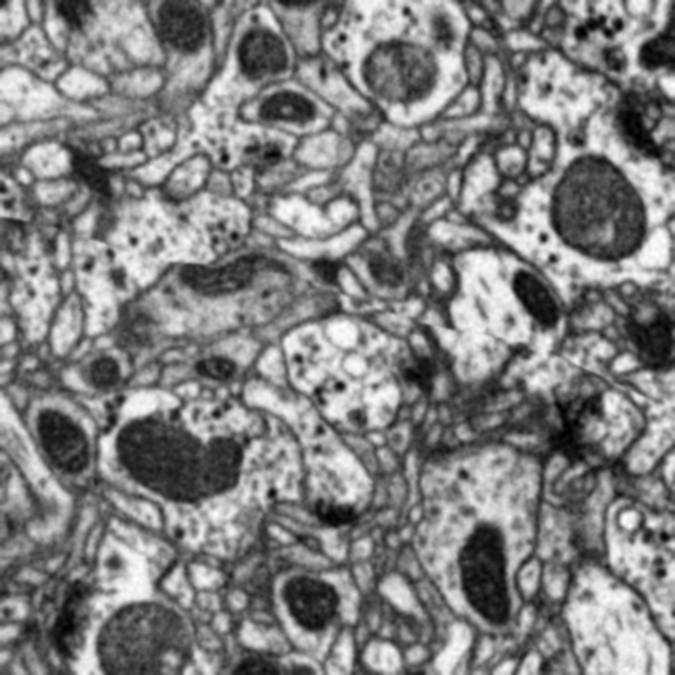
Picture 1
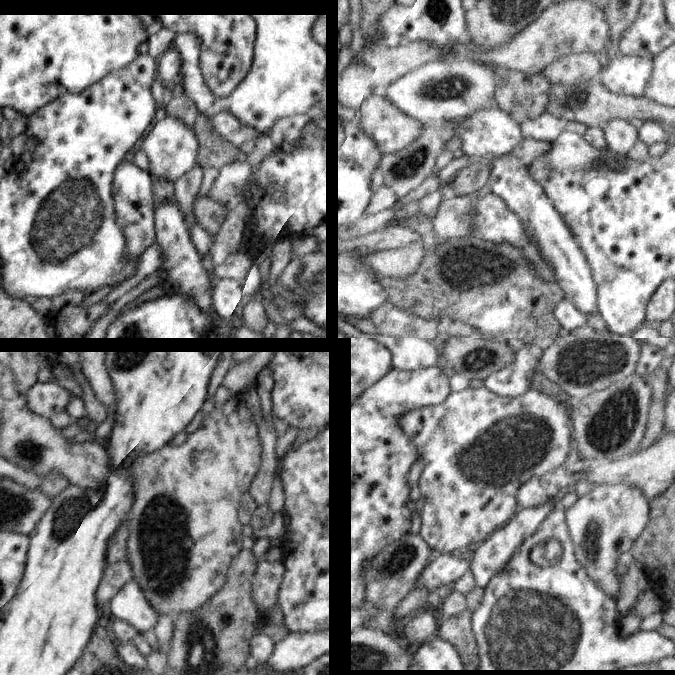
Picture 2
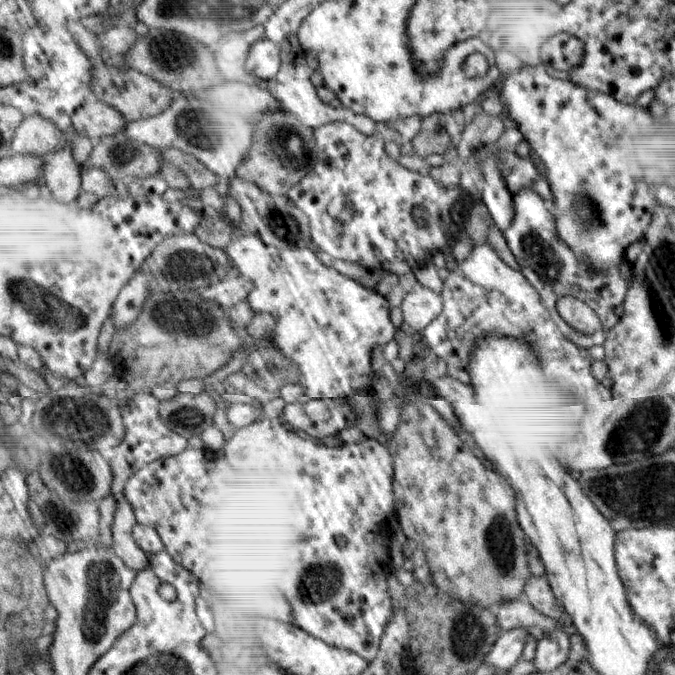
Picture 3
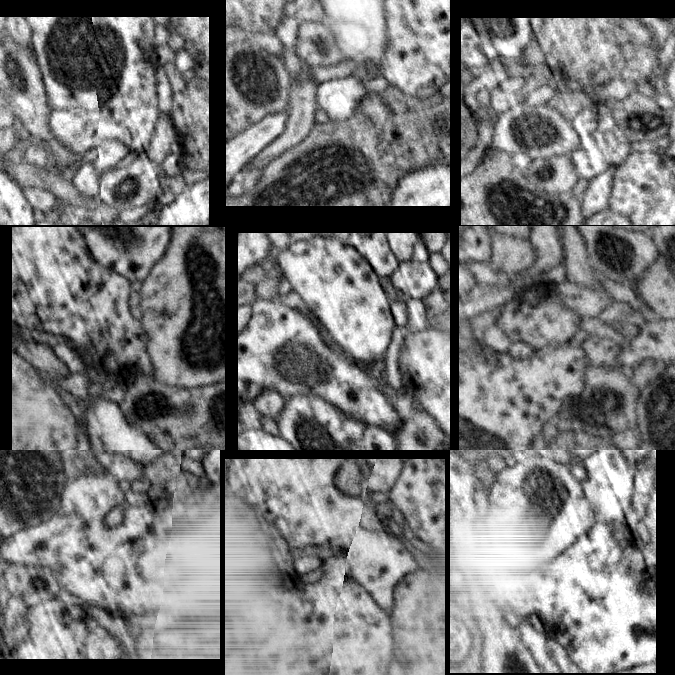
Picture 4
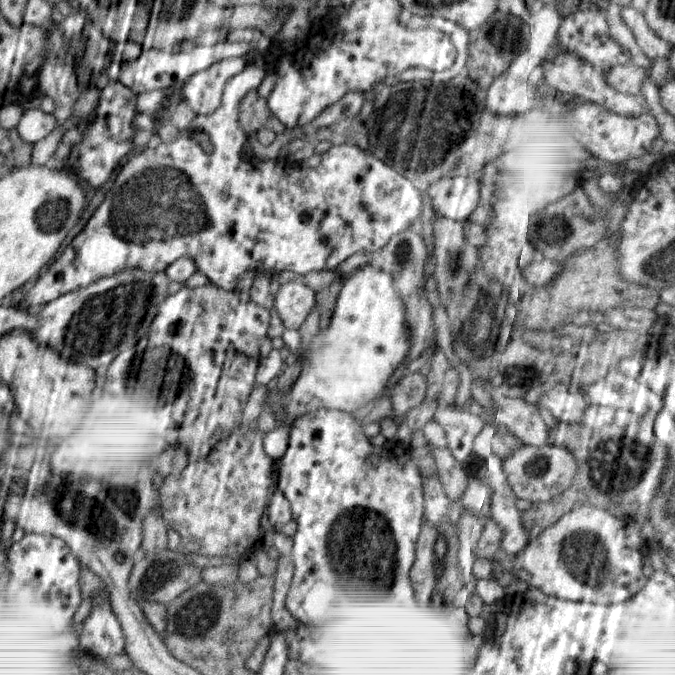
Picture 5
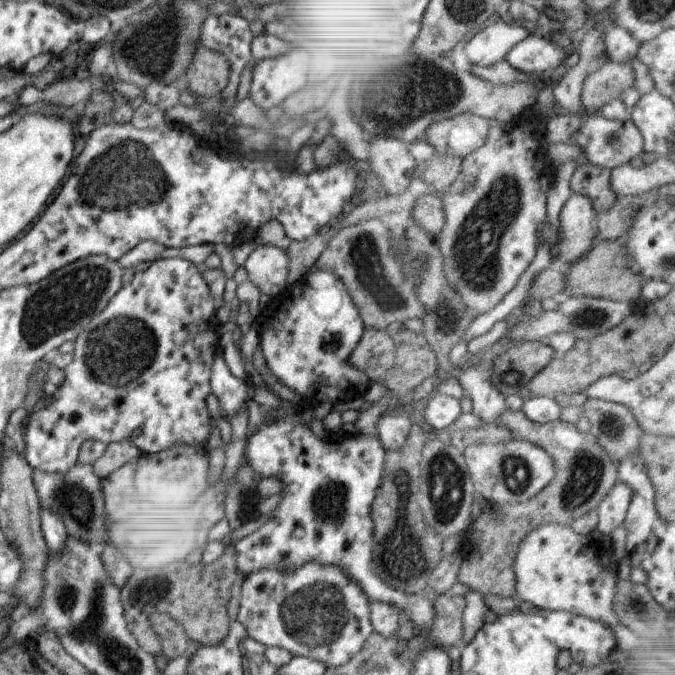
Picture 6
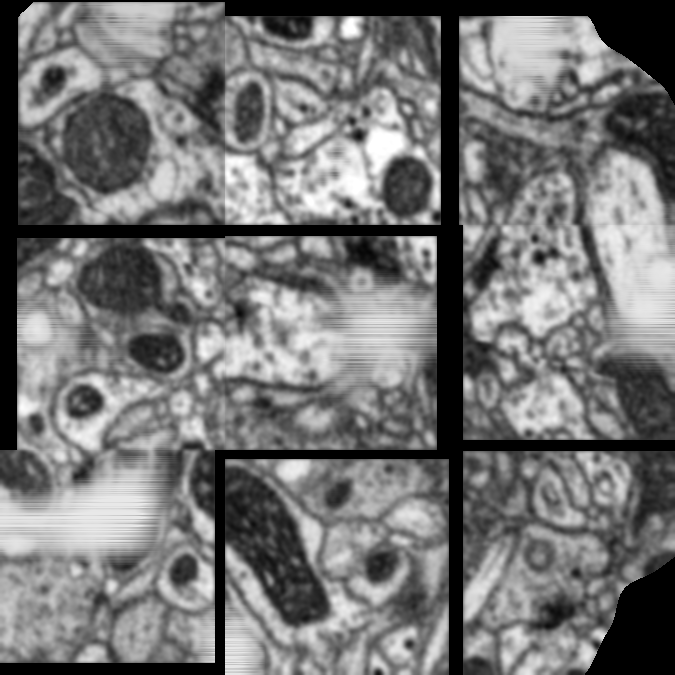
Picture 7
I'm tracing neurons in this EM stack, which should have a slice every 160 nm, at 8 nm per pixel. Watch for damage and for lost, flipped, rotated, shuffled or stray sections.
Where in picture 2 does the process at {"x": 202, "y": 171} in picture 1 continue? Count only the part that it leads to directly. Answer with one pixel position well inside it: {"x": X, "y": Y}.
{"x": 510, "y": 177}

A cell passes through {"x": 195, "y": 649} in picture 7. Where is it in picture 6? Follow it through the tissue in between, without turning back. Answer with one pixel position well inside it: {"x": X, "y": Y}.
{"x": 590, "y": 181}

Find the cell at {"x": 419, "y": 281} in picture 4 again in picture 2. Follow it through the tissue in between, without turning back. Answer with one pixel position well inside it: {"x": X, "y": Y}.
{"x": 53, "y": 217}

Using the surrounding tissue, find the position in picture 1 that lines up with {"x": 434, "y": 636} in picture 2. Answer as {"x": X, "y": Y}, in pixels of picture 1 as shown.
{"x": 244, "y": 649}

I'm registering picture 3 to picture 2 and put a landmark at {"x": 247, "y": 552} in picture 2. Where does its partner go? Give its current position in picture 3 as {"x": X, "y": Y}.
{"x": 411, "y": 578}

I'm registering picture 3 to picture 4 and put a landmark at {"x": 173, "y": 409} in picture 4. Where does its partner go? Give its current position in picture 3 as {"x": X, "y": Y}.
{"x": 612, "y": 483}

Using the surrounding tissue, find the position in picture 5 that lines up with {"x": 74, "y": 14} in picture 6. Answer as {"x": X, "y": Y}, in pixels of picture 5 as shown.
{"x": 106, "y": 41}

